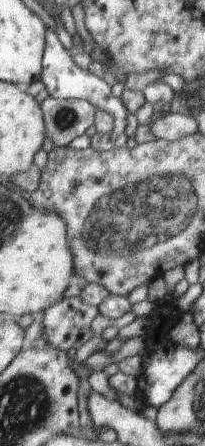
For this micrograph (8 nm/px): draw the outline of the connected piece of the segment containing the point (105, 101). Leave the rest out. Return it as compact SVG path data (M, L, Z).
M52 29L47 30L47 48L44 51L42 60L42 74L40 81L44 84L47 94L50 97L61 99L84 99L95 105L98 110L107 112L113 118L114 132L120 134L124 130L126 123L131 121L127 110L118 98L112 96L110 87L103 79L96 77L86 69L80 69L71 59L72 51L67 51L62 47Z

